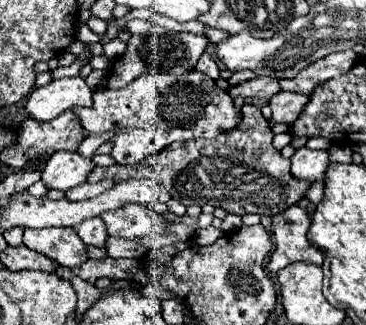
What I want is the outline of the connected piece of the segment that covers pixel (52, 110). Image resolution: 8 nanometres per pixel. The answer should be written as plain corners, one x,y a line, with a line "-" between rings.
69,77
69,79
57,79
47,83
45,87
37,87
31,91
25,111
37,119
37,121
51,121
65,109
71,109
75,105
91,107
93,91
87,87
85,79
81,77

